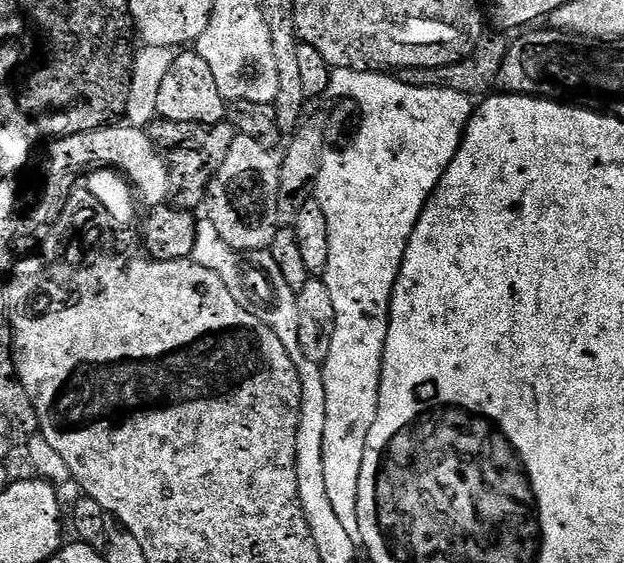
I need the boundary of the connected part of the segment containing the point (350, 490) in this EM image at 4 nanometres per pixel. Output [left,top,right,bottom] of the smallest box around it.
[315,68,475,544]

